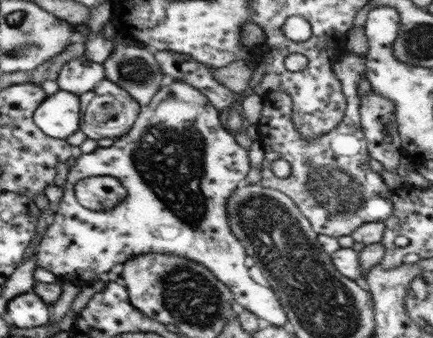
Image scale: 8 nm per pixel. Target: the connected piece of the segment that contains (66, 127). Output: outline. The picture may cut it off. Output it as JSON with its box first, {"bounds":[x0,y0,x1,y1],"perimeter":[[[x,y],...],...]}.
{"bounds":[33,89,80,139],"perimeter":[[[58,89],[37,106],[33,122],[46,136],[65,139],[79,129],[80,110],[77,94]]]}

